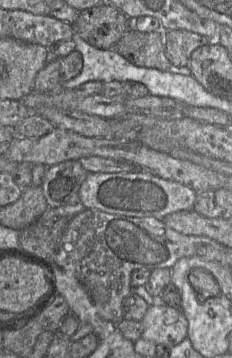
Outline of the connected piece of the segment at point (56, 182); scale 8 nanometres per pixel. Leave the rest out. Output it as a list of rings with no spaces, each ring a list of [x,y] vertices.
[[[77,160],[47,167],[41,187],[49,208],[76,204],[80,187],[88,174]]]

